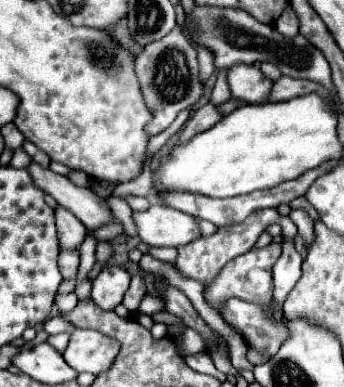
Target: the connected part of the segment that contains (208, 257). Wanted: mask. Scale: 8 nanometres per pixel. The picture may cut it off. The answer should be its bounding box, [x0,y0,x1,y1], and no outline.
[175,209,297,285]

